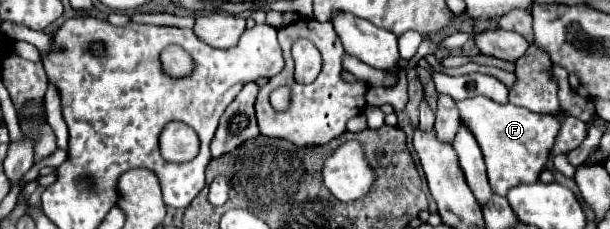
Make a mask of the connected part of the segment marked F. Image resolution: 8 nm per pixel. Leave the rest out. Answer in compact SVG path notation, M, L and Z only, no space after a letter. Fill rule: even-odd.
M474 96L456 102L456 108L460 112L460 124L466 124L466 128L474 132L474 138L482 148L490 186L496 194L506 196L506 192L514 186L538 180L560 128L554 116L532 114L526 108L512 104L498 104L486 96Z

